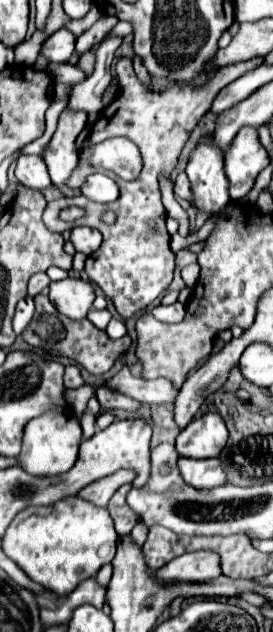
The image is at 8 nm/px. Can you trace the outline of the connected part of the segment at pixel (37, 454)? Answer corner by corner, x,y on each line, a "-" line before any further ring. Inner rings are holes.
45,412
37,418
33,418
25,430
23,430
23,444
19,452
19,466
29,472
31,476
59,476
73,468
79,452
81,442
81,426
79,420
73,416
57,414
57,412

